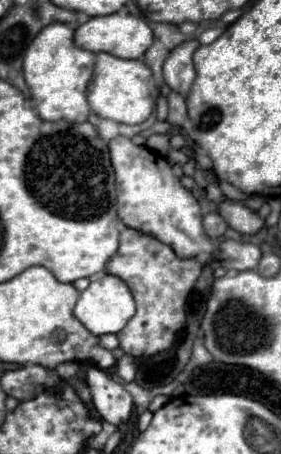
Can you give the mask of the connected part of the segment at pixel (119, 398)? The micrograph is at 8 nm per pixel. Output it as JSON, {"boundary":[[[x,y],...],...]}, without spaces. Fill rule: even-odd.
{"boundary":[[[90,367],[84,371],[84,381],[92,393],[92,407],[100,415],[100,419],[120,425],[128,421],[132,413],[132,397],[130,393],[114,379],[110,379],[102,369]]]}

